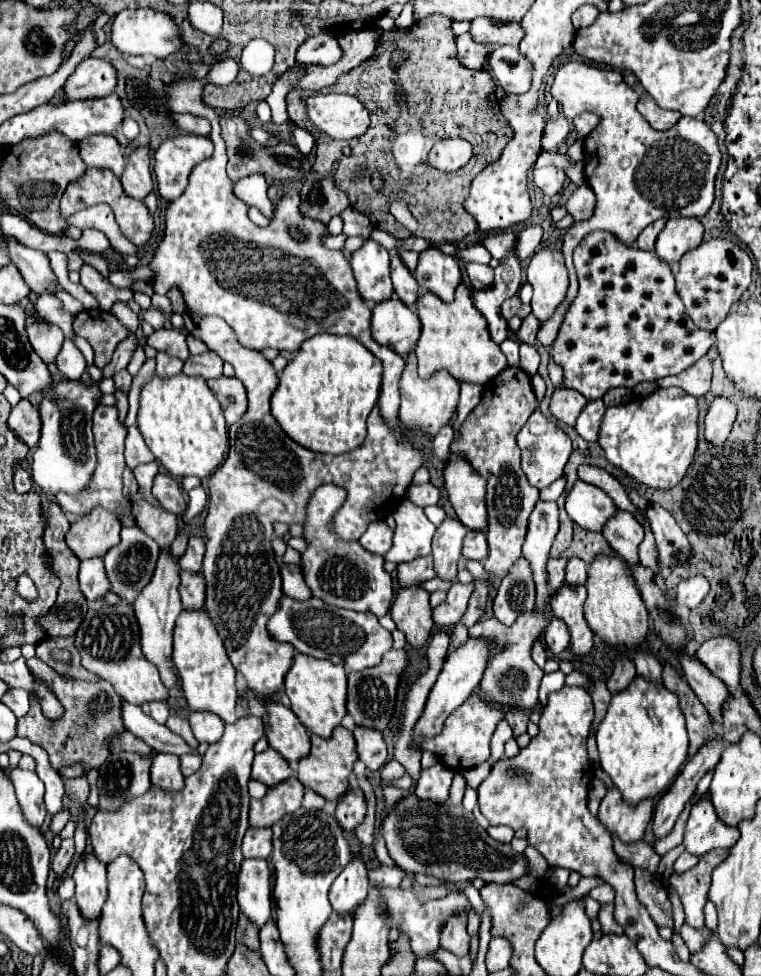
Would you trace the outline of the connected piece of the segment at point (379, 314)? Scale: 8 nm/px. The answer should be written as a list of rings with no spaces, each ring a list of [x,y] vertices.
[[[396,297],[382,301],[372,307],[372,337],[406,357],[420,337],[418,315]]]

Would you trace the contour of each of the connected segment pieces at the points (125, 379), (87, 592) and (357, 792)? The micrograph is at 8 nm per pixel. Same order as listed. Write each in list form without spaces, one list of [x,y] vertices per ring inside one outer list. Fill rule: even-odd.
[[[122,369],[122,371],[116,373],[116,377],[112,377],[112,379],[114,379],[114,383],[116,383],[118,389],[122,389],[124,393],[128,393],[130,383],[132,383],[132,375],[128,373],[128,369]]]
[[[102,559],[82,561],[78,579],[80,579],[80,589],[88,601],[104,601],[104,595],[110,591]]]
[[[350,787],[340,799],[338,799],[338,807],[336,807],[336,819],[338,823],[352,831],[356,829],[362,819],[366,815],[366,801],[364,801],[364,793],[360,787]]]

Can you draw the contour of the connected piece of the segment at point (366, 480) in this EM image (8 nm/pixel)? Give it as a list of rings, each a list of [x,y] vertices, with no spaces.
[[[184,311],[186,331],[202,339],[210,351],[236,369],[236,377],[248,391],[246,415],[230,427],[230,453],[220,469],[208,479],[210,501],[204,523],[206,555],[202,575],[206,579],[204,611],[216,625],[234,669],[244,675],[248,687],[266,697],[276,693],[290,669],[294,649],[268,637],[268,617],[276,613],[282,593],[280,565],[274,559],[270,535],[274,523],[304,525],[306,507],[320,485],[334,483],[346,489],[344,507],[332,515],[332,531],[346,541],[358,541],[372,521],[386,519],[400,505],[414,471],[424,461],[416,449],[398,443],[398,437],[380,417],[378,407],[368,415],[366,441],[342,455],[324,455],[304,449],[292,441],[270,413],[270,395],[278,387],[278,377],[258,351],[242,347],[232,329],[220,317],[198,319]]]

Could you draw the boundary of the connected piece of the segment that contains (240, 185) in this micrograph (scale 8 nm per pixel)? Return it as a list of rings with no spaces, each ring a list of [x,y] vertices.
[[[260,173],[244,177],[238,183],[234,183],[234,193],[239,199],[246,201],[249,206],[258,207],[262,211],[262,215],[272,221],[274,205],[266,197],[266,189],[268,189],[268,183],[266,183],[264,175],[260,175]]]

